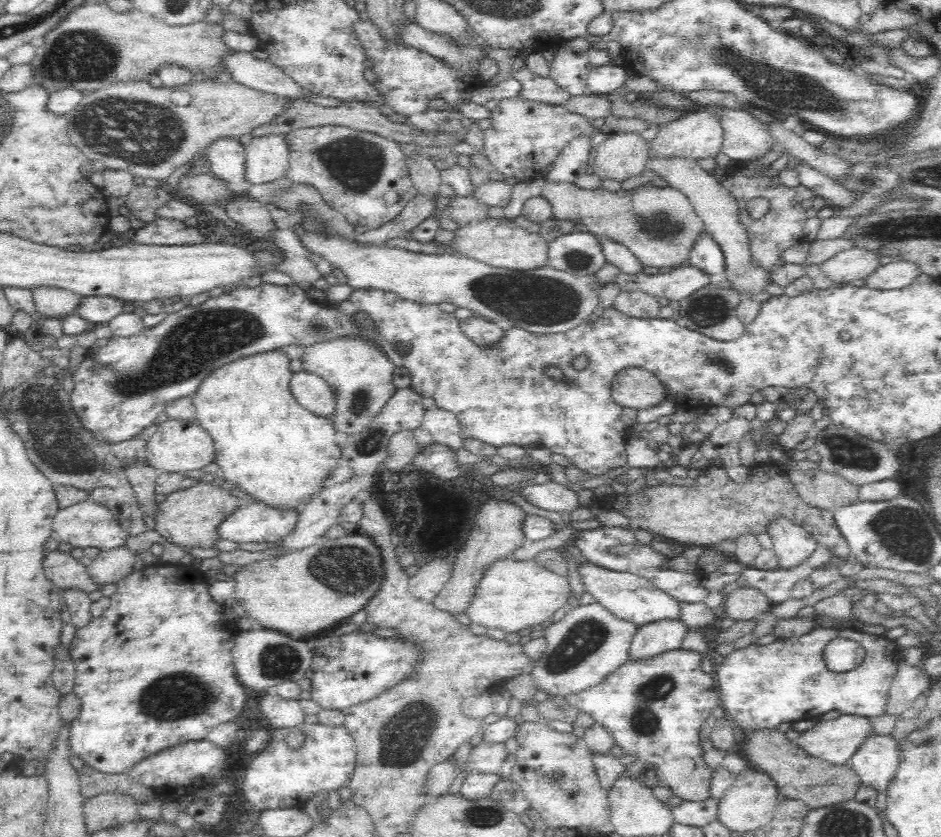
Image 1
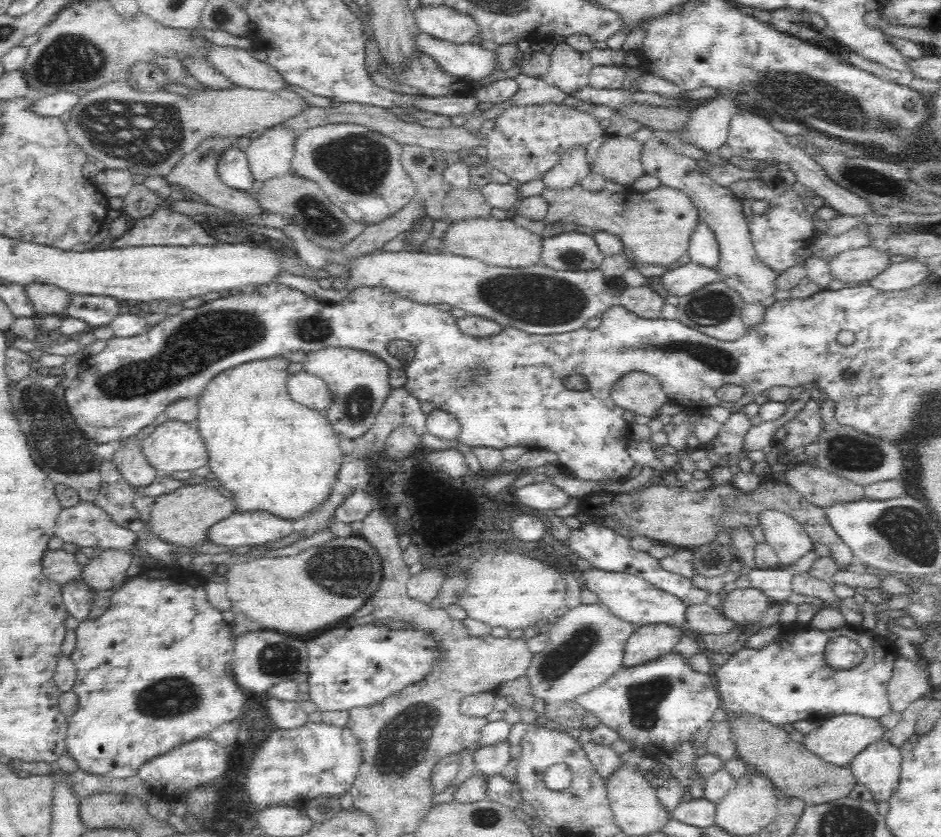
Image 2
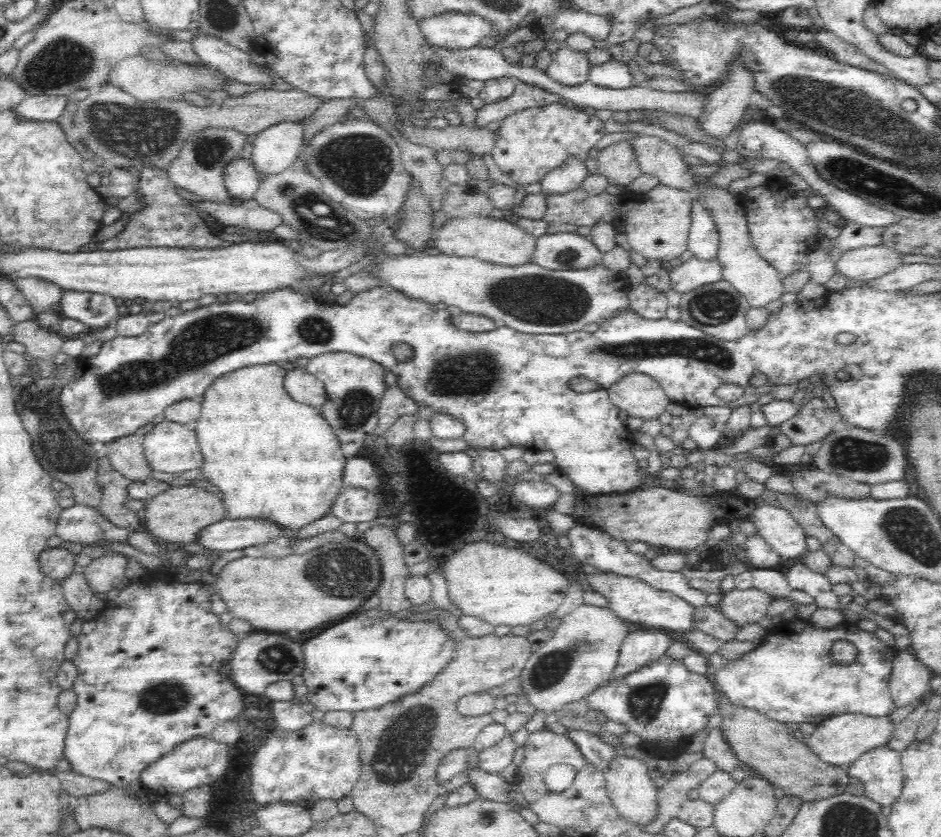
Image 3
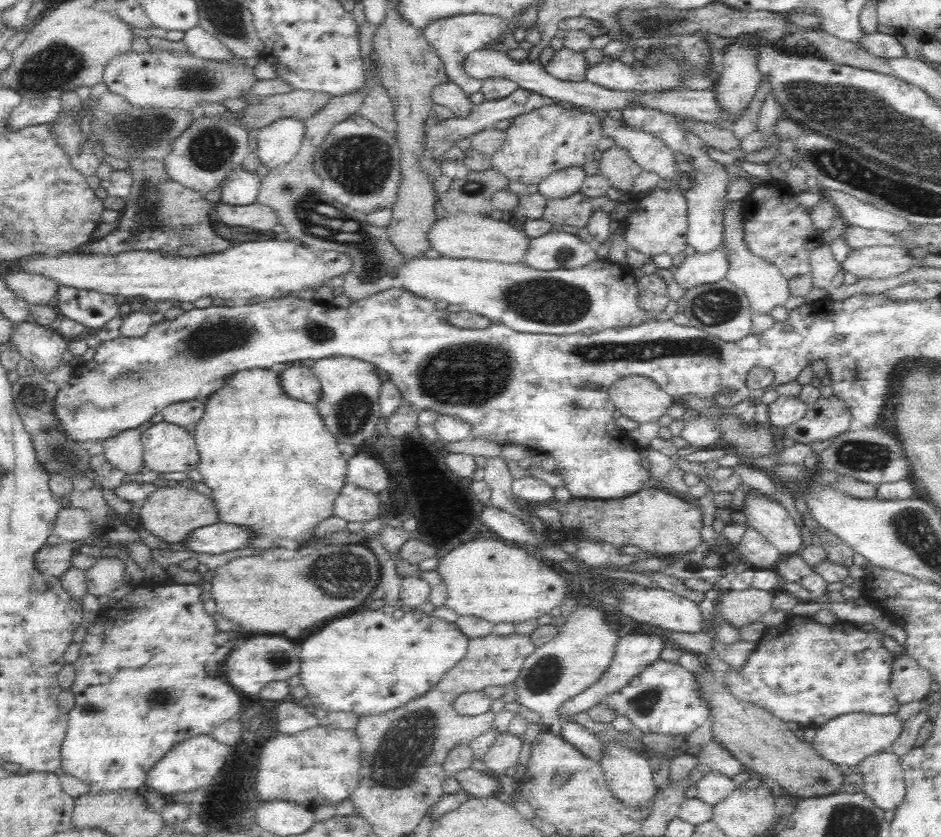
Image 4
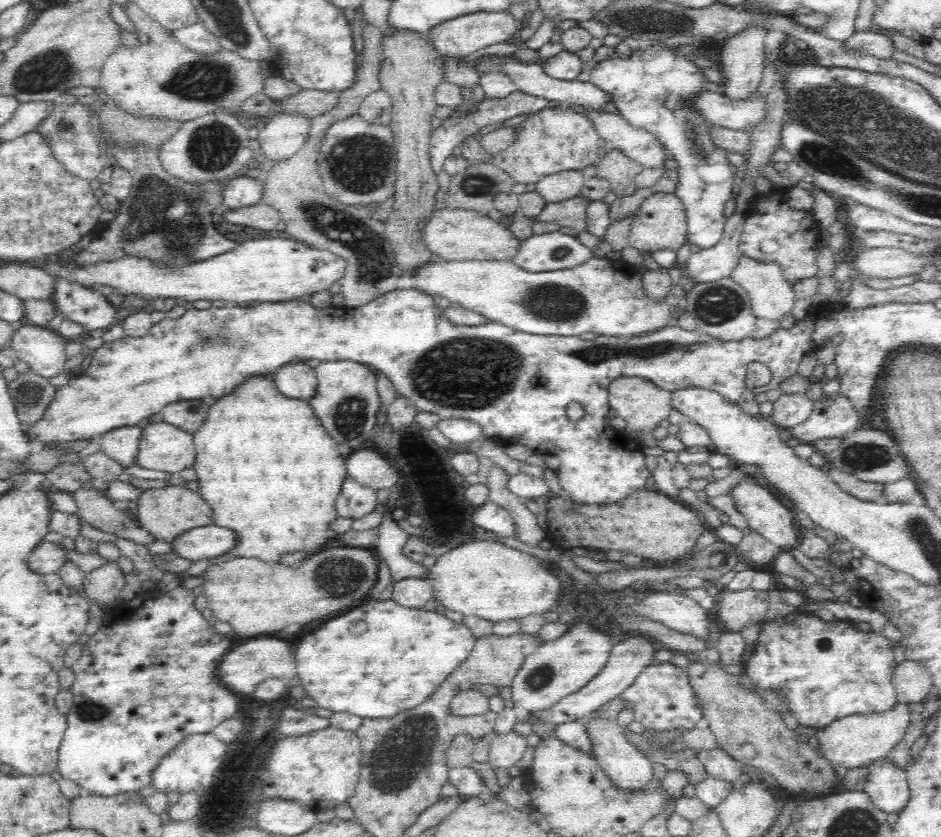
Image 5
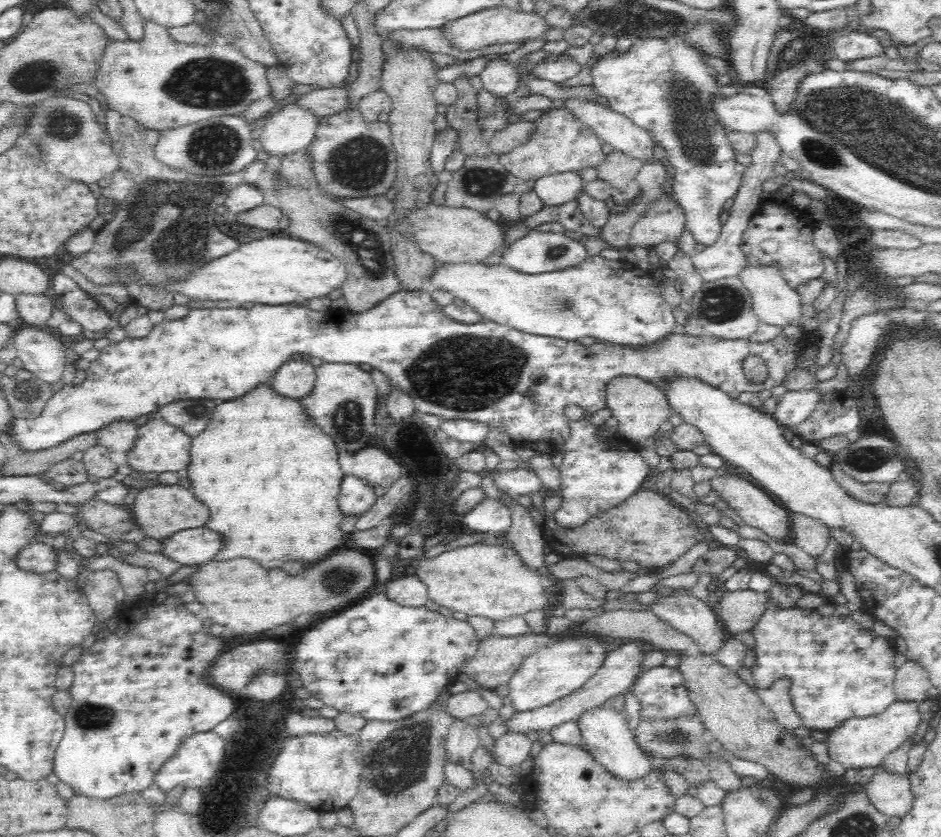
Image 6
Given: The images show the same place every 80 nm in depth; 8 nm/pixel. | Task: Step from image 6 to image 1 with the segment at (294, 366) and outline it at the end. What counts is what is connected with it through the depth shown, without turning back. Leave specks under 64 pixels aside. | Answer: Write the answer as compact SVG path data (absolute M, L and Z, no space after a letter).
M302 369L292 375L290 388L302 408L318 417L331 420L336 401L333 390L326 381L317 374Z

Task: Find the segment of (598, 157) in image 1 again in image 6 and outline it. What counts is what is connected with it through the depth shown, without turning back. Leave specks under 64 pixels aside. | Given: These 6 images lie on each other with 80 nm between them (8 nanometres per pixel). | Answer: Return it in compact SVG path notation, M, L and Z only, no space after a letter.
M613 150L597 166L597 178L610 184L611 197L616 203L622 204L640 193L636 176L642 165L642 161Z

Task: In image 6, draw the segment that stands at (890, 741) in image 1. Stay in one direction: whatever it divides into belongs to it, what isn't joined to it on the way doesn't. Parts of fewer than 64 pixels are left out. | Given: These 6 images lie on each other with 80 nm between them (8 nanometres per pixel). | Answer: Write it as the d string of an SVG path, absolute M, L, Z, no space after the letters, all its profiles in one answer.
M879 765L868 782L860 788L865 791L870 802L889 818L908 814L912 806L908 772L894 772Z

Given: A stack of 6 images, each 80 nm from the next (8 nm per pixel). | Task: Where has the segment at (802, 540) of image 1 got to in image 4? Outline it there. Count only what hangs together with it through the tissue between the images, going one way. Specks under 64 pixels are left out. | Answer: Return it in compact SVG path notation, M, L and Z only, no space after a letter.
M765 494L745 498L741 513L748 526L766 538L782 557L796 555L804 548L801 529L784 506Z

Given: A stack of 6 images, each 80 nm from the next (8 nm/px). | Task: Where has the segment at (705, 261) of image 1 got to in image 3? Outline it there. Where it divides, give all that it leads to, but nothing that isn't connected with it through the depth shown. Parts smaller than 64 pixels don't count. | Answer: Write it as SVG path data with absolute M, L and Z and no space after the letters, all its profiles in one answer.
M698 199L692 201L691 219L687 256L702 261L716 259L719 249L718 231L704 203Z

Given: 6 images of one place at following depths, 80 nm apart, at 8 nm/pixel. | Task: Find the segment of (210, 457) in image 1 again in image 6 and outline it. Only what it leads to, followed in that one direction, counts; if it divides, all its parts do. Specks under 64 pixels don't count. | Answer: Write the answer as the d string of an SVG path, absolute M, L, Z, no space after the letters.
M150 419L147 424L140 426L138 430L138 440L134 444L134 450L128 454L128 465L138 472L164 473L180 472L189 469L192 458L192 438L186 432L172 427L161 419Z

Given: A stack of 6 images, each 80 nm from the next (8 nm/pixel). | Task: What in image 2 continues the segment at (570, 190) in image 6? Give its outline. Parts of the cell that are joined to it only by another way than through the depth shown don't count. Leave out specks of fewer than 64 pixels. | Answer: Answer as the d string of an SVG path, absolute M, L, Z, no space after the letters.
M576 144L543 176L543 183L550 188L566 188L578 185L580 178L591 172L591 161L586 157L586 147Z

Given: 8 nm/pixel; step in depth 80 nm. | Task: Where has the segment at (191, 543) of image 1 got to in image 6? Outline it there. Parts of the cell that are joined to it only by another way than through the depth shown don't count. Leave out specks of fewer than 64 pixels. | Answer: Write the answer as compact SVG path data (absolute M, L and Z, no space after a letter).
M179 485L144 488L137 495L136 502L133 504L133 519L150 538L164 542L181 530L204 527L210 520L210 509L199 502L191 490L186 490Z

